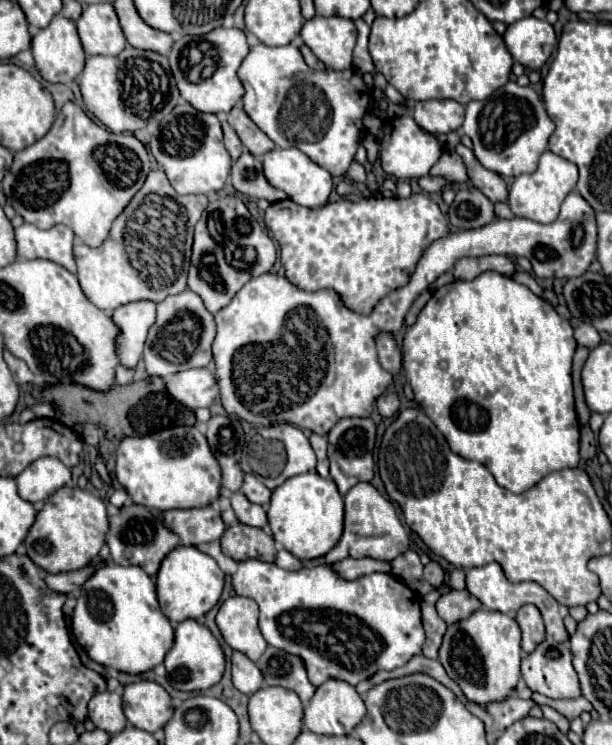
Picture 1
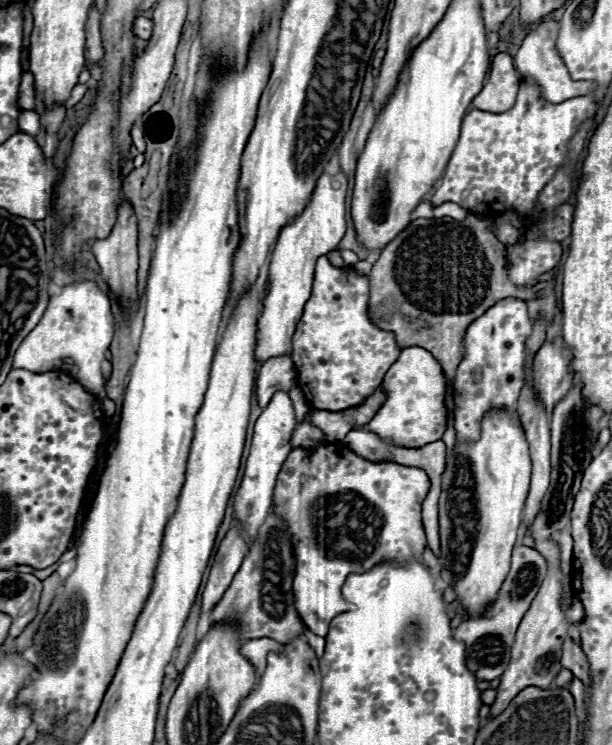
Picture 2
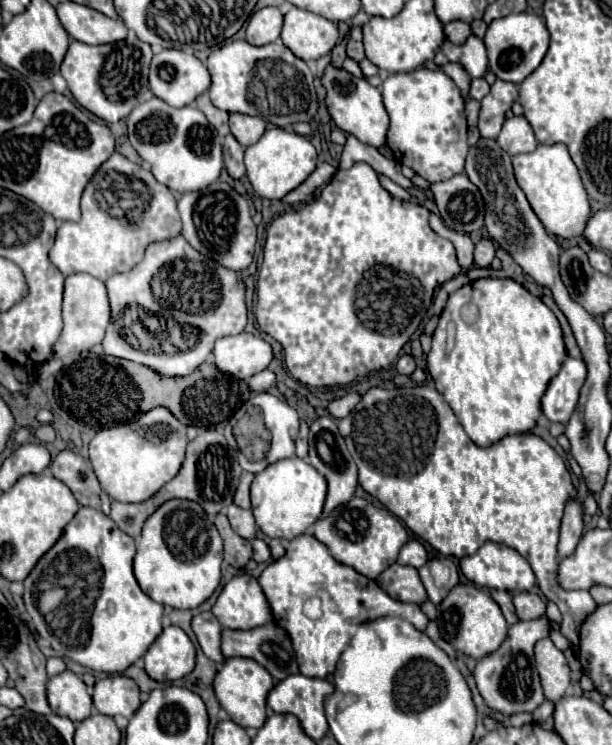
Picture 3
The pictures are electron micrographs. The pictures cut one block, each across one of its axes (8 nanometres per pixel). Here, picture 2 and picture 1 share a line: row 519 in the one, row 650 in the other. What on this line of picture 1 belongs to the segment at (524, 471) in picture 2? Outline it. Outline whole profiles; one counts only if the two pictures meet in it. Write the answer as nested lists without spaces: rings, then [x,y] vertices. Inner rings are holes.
[[[478,610],[470,618],[454,622],[440,646],[440,664],[446,674],[462,688],[470,702],[486,706],[506,700],[520,680],[520,626],[510,614]]]

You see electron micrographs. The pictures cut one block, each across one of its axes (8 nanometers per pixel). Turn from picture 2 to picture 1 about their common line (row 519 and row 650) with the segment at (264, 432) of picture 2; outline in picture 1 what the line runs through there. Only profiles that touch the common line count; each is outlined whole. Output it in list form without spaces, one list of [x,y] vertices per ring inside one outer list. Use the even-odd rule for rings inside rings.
[[[228,598],[218,610],[216,624],[232,650],[246,654],[254,662],[268,648],[268,642],[258,628],[258,606],[250,598]]]

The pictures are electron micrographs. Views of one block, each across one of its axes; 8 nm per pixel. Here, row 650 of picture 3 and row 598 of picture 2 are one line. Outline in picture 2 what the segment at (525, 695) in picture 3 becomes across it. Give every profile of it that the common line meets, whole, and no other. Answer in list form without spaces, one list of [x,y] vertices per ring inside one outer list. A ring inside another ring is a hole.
[[[516,546],[512,550],[512,568],[496,596],[496,600],[480,614],[464,620],[456,630],[454,638],[462,640],[466,644],[466,662],[468,668],[476,674],[478,680],[494,680],[500,678],[506,672],[506,666],[510,662],[510,650],[514,644],[516,628],[522,622],[522,616],[528,612],[540,582],[544,578],[546,564],[544,558],[528,546]]]

